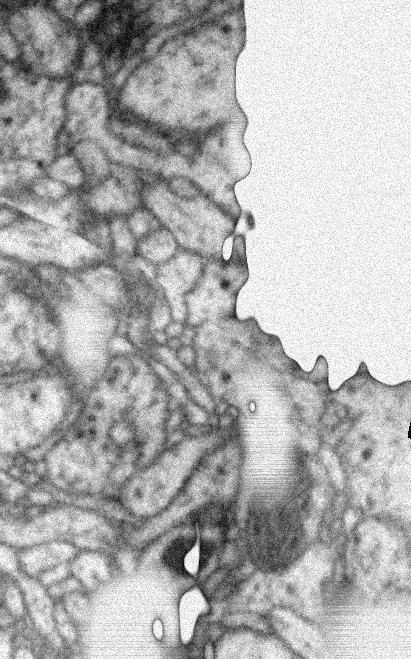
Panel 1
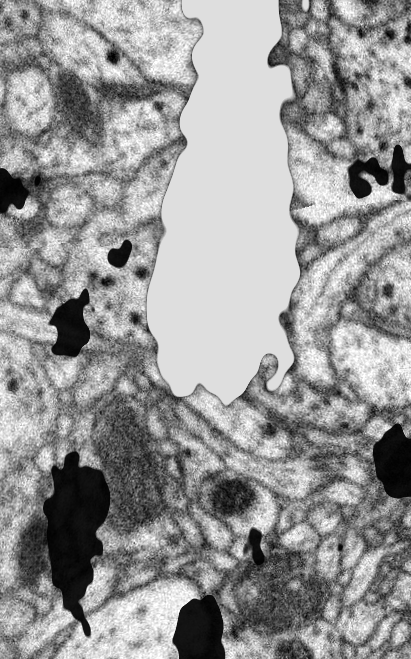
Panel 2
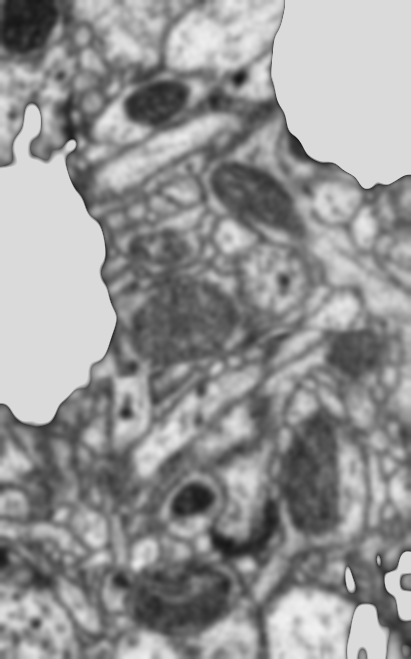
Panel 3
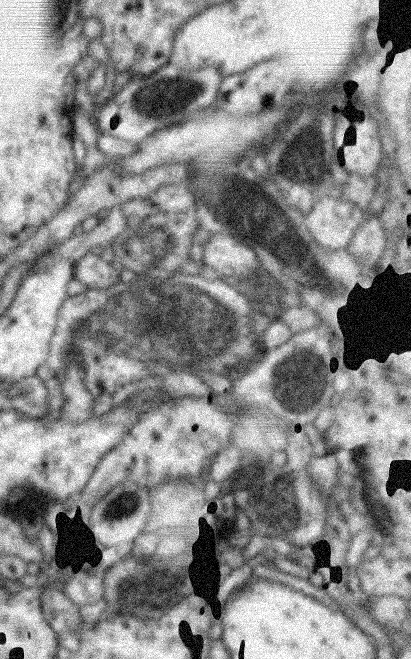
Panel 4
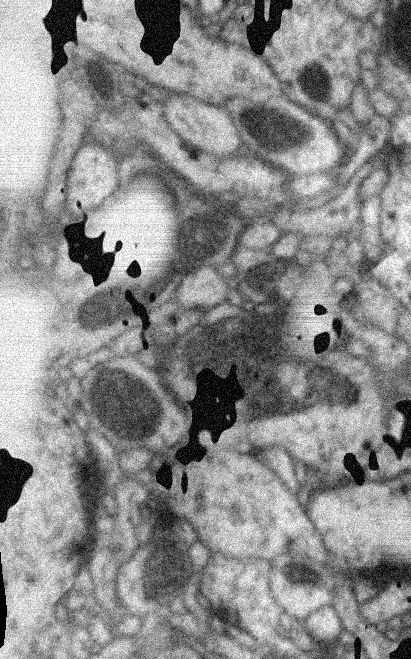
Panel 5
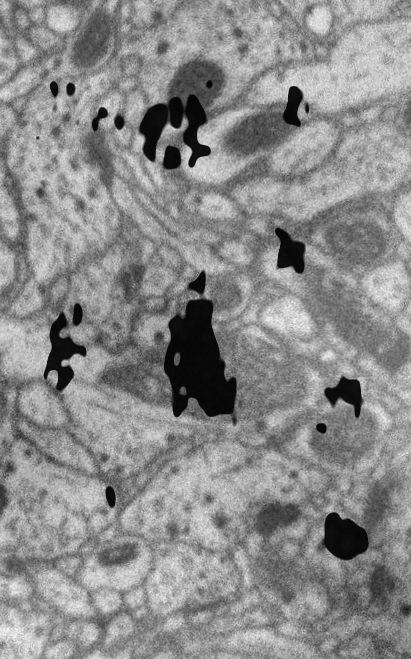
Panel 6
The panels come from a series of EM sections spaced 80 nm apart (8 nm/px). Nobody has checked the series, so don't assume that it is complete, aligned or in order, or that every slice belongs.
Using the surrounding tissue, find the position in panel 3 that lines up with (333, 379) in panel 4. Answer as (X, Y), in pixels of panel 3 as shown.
(395, 345)

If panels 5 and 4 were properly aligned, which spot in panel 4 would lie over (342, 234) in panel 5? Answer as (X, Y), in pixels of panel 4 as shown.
(105, 200)

